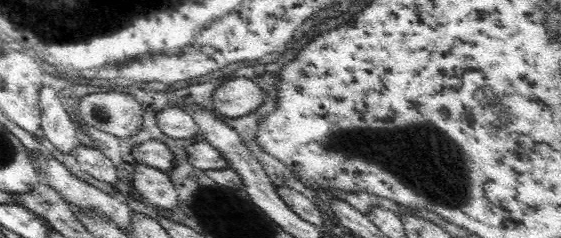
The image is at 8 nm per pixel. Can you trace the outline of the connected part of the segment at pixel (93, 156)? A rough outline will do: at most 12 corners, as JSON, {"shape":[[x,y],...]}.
{"shape":[[77,145],[80,168],[115,186],[118,171],[99,150]]}

